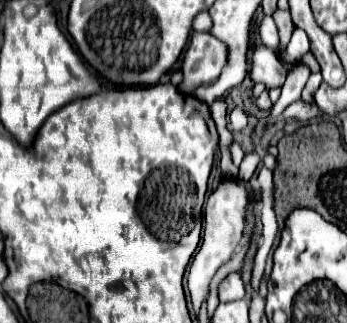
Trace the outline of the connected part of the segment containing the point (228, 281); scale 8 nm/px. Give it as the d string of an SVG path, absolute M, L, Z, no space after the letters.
M230 273L220 285L220 301L222 303L238 301L238 299L244 299L244 295L246 295L246 287L244 287L242 275L240 273Z

